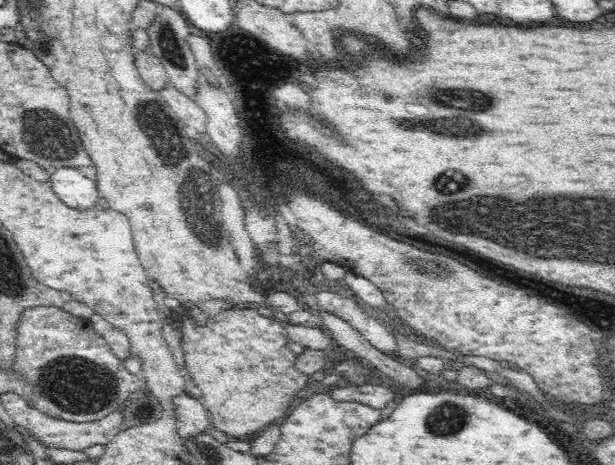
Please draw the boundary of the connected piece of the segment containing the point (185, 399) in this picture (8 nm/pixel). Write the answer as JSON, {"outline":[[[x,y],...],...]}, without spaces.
{"outline":[[[182,393],[173,400],[178,418],[179,435],[186,439],[196,434],[202,434],[210,427],[207,410],[198,401],[198,396]]]}

